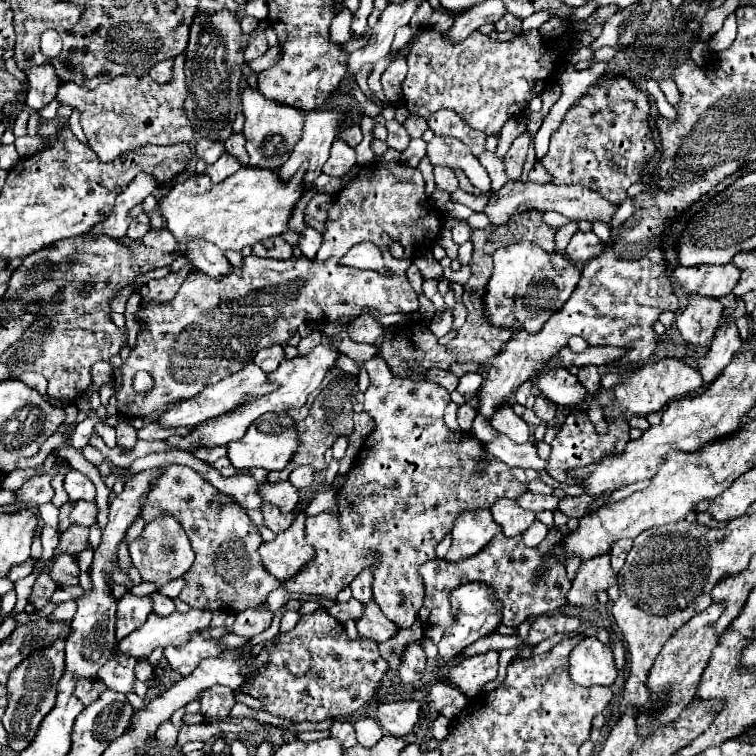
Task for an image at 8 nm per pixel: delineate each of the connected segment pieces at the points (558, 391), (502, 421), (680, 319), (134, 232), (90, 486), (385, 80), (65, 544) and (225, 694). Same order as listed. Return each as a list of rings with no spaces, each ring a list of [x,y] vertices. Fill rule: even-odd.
[[[558,367],[544,377],[536,377],[536,381],[538,381],[538,389],[556,405],[578,407],[588,397],[586,387],[578,381],[578,377],[574,377],[564,367]]]
[[[504,405],[502,409],[498,409],[498,413],[494,413],[492,427],[516,443],[528,443],[528,425],[512,411],[510,405]]]
[[[692,295],[684,311],[680,311],[676,317],[676,327],[682,339],[696,347],[710,347],[722,319],[722,311],[724,307],[718,299]]]
[[[136,205],[136,207],[130,211],[130,217],[132,217],[132,223],[130,223],[126,235],[128,235],[132,241],[138,239],[138,237],[144,237],[144,235],[148,233],[148,229],[150,229],[150,219],[148,219],[148,215],[144,213],[142,205]]]
[[[70,469],[66,473],[66,477],[64,477],[64,489],[66,489],[68,497],[70,497],[70,503],[80,501],[80,499],[94,501],[94,497],[96,497],[94,483],[84,473],[80,473],[76,469]]]
[[[396,59],[388,65],[388,69],[382,73],[382,89],[388,101],[400,99],[400,83],[406,77],[406,63],[404,59]]]
[[[72,525],[60,537],[60,545],[56,547],[56,553],[78,553],[86,549],[88,543],[89,528],[81,525]]]
[[[214,685],[214,689],[206,689],[200,695],[200,715],[216,721],[224,721],[234,707],[232,691],[224,685]]]

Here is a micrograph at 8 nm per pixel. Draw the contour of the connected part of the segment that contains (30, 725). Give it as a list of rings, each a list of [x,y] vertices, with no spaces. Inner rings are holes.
[[[58,637],[54,645],[46,649],[38,649],[38,653],[30,653],[22,665],[16,665],[10,673],[10,679],[6,683],[8,689],[8,707],[4,711],[2,723],[10,735],[10,747],[18,753],[30,745],[34,739],[40,721],[50,713],[54,701],[56,701],[56,683],[64,673],[64,639]],[[12,739],[20,739],[12,743]]]

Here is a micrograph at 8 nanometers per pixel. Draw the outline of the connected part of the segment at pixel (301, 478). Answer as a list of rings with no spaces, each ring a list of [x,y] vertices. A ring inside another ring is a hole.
[[[298,467],[290,473],[290,479],[288,479],[296,489],[304,489],[308,487],[312,481],[314,481],[314,471],[310,467]]]

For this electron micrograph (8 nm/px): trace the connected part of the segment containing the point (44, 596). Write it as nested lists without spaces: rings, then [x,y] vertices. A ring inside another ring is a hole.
[[[44,571],[44,573],[36,579],[34,591],[32,591],[32,595],[30,595],[28,601],[30,601],[36,609],[42,609],[42,607],[50,601],[50,597],[52,597],[54,591],[56,591],[56,583],[50,579],[48,571]]]

